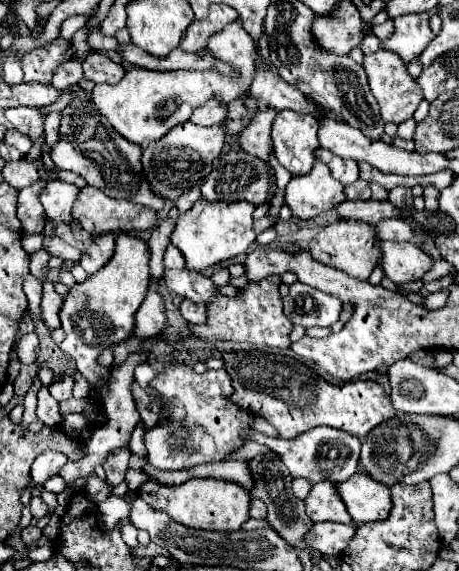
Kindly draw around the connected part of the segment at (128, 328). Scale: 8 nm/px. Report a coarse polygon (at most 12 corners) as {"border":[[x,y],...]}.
{"border":[[117,234],[111,262],[69,288],[59,348],[91,386],[97,356],[127,340],[151,250]]}

